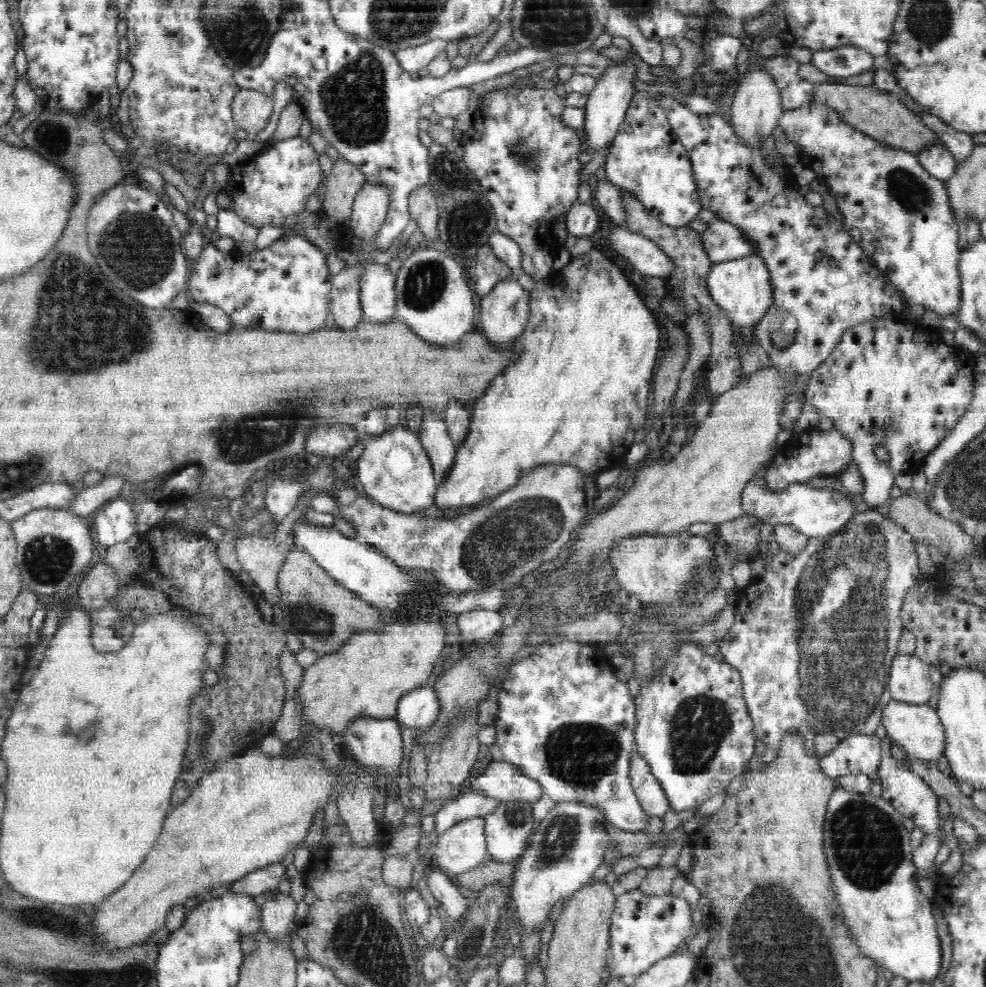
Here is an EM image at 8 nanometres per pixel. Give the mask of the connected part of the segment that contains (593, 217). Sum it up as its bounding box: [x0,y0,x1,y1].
[566,201,604,237]

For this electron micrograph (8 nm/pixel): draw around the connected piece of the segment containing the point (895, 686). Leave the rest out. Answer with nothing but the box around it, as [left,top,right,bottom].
[887,654,934,705]

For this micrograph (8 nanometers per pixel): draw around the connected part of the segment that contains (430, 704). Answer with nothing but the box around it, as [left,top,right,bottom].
[398,682,440,730]

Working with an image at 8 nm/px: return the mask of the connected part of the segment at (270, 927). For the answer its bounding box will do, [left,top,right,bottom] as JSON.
[260,893,297,937]

